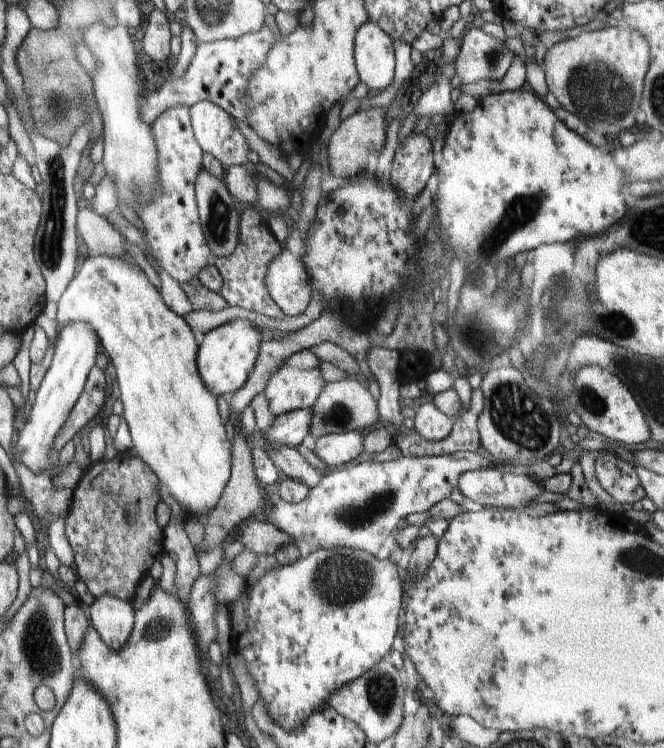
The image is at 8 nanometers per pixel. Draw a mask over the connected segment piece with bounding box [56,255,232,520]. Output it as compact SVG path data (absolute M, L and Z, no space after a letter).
M106 255L88 256L80 261L74 278L57 302L56 320L64 325L84 321L94 327L116 370L123 404L122 416L129 426L133 453L150 467L159 482L169 490L170 496L187 511L188 520L208 516L217 507L231 477L231 445L218 413L216 396L208 390L199 373L199 346L186 321L166 306L159 290L150 284L134 258Z

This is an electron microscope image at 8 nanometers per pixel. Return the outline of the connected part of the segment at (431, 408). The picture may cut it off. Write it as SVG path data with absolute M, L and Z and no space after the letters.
M425 403L416 409L414 430L424 440L438 442L444 440L452 430L453 420L443 415L434 403Z

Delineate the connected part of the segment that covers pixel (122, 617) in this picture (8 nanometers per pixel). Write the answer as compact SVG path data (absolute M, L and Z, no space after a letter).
M102 595L90 605L90 623L98 631L102 642L105 642L110 650L118 652L130 638L135 616L131 603L112 595Z

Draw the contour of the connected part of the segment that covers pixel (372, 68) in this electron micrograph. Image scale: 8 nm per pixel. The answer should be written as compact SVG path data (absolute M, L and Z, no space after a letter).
M365 22L355 34L354 58L359 80L368 88L386 89L394 80L394 46L376 22Z

